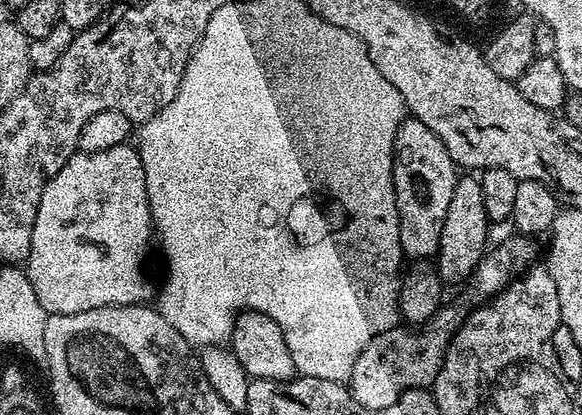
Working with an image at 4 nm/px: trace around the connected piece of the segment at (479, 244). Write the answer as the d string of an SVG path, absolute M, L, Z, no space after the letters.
M470 173L463 174L452 193L452 201L448 204L448 217L444 217L444 229L440 233L440 245L438 246L438 254L436 256L438 274L442 276L447 284L458 283L461 279L462 282L469 280L470 276L473 275L476 265L480 265L480 261L488 250L486 238L489 237L490 230L492 230L492 224L488 213L484 209L482 180Z

